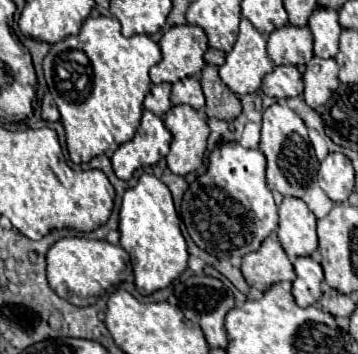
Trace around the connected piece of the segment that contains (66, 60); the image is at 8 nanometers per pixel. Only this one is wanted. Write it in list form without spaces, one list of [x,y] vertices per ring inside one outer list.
[[[87,17],[79,35],[67,37],[51,47],[43,61],[43,71],[67,131],[67,151],[73,163],[89,163],[93,157],[115,151],[119,145],[133,139],[143,115],[143,97],[151,89],[149,69],[159,61],[161,49],[149,35],[123,37],[119,21],[113,17]]]

